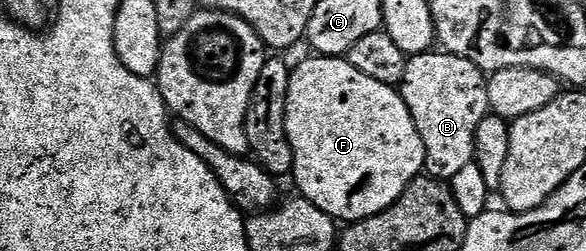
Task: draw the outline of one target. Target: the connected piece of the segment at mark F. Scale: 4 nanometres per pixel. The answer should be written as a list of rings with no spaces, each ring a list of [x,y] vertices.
[[[311,57],[305,63],[300,63],[291,68],[290,89],[286,97],[286,133],[294,153],[294,165],[292,166],[291,178],[296,179],[297,192],[302,193],[303,198],[315,200],[316,183],[324,183],[324,199],[322,206],[327,215],[345,224],[357,223],[371,215],[382,213],[406,190],[410,184],[424,171],[424,142],[414,125],[414,117],[410,117],[410,109],[406,109],[406,101],[400,96],[397,88],[390,85],[382,85],[382,81],[374,81],[374,77],[366,77],[366,73],[360,73],[354,69],[354,65],[348,63],[344,57]]]

